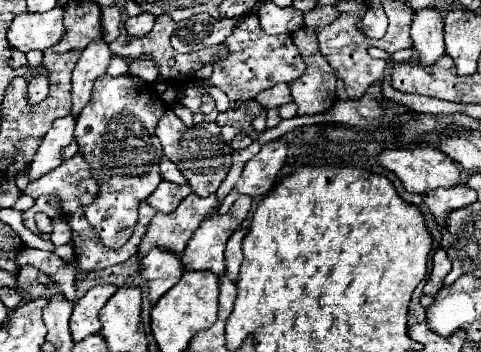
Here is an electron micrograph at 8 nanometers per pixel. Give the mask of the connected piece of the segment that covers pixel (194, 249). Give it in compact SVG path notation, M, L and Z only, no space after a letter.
M240 196L228 214L216 214L204 220L190 238L182 258L184 270L208 270L216 276L224 272L224 248L232 232L244 222L250 212L252 198Z

